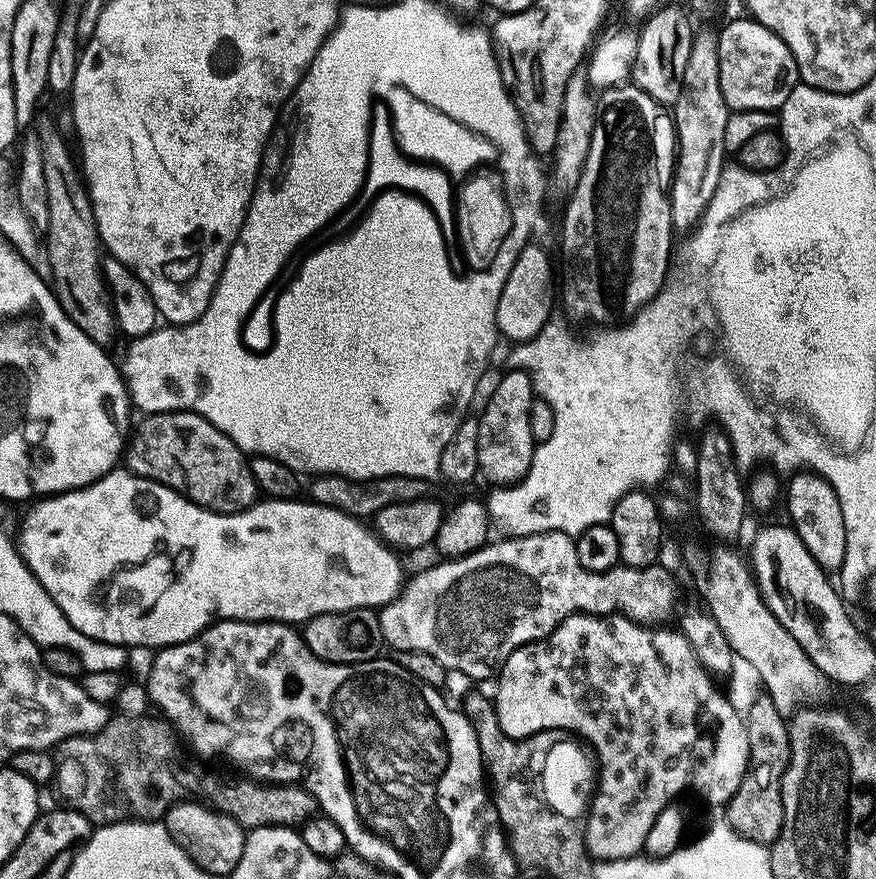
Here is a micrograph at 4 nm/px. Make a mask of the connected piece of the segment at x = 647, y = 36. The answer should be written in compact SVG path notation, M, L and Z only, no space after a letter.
M667 6L657 8L647 20L643 21L641 28L644 29L638 32L637 58L631 70L631 79L634 81L635 87L641 88L646 95L654 98L661 106L675 105L684 88L684 75L690 59L694 28L692 32L692 24L682 9L667 8Z

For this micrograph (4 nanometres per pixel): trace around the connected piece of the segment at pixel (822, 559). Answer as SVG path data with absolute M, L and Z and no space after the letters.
M808 470L795 473L786 486L786 504L792 527L811 556L825 570L838 570L845 560L846 532L841 502L828 480Z

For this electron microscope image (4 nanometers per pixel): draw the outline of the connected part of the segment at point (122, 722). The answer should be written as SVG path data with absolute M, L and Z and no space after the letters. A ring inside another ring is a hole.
M120 714L109 719L99 732L86 736L69 736L59 745L55 787L60 787L61 794L68 799L65 801L92 821L93 825L119 824L130 820L159 821L181 795L179 792L184 780L188 784L195 782L195 774L188 772L184 776L183 766L176 761L177 737L174 735L172 725L163 718L151 720L150 717L151 715L148 714L135 718ZM71 776L77 776L80 779L80 785L77 788L71 788L68 785L68 779Z

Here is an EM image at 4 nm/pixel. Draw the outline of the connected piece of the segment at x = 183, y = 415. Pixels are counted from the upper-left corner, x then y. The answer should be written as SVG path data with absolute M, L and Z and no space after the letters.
M153 412L143 417L140 425L135 425L126 444L127 471L133 476L158 482L179 496L194 502L199 508L211 512L244 512L258 500L258 489L252 478L252 471L246 461L245 453L222 430L218 430L213 421L202 418L193 412Z

